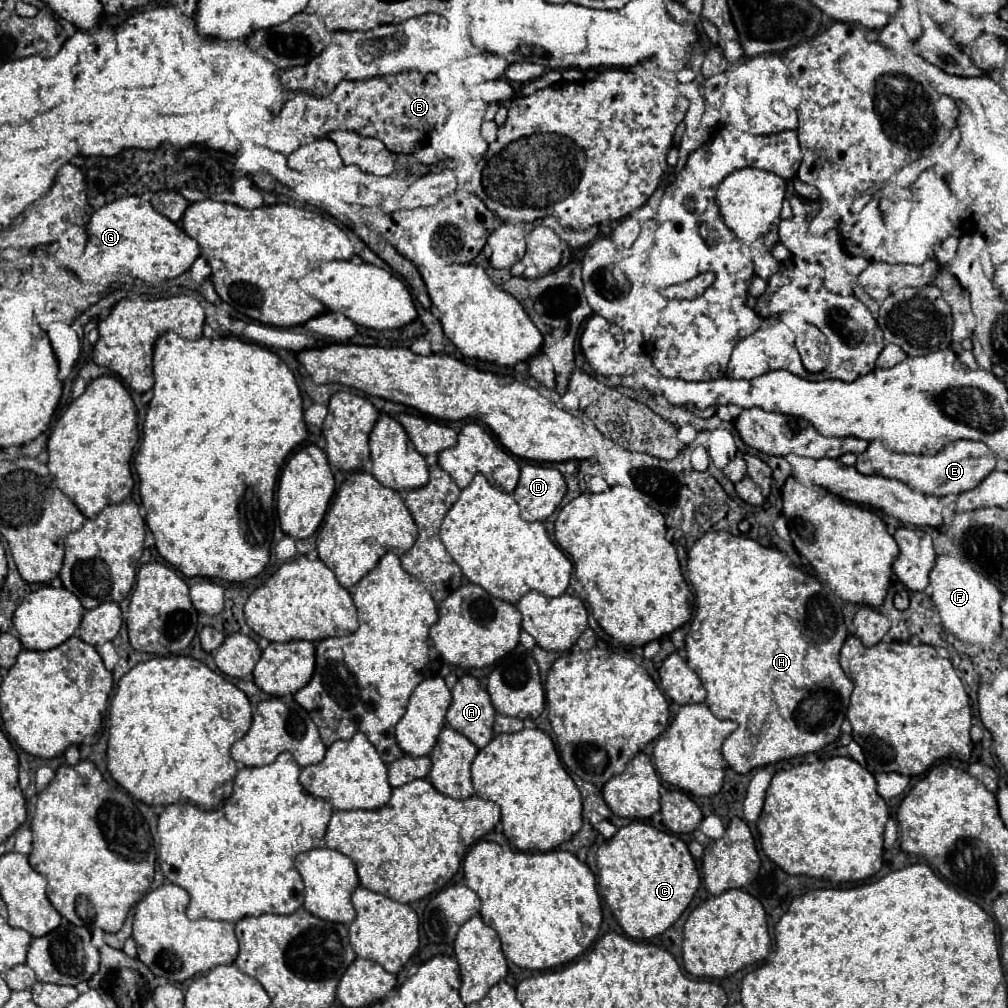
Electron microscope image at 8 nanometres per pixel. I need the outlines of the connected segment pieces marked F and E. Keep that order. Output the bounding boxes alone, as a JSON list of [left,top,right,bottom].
[[930,554,1004,644],[856,440,996,496]]

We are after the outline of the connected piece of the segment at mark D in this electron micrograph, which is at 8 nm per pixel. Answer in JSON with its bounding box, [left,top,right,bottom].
[512,464,567,522]

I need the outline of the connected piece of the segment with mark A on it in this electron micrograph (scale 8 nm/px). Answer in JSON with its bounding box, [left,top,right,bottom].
[446,673,496,748]

